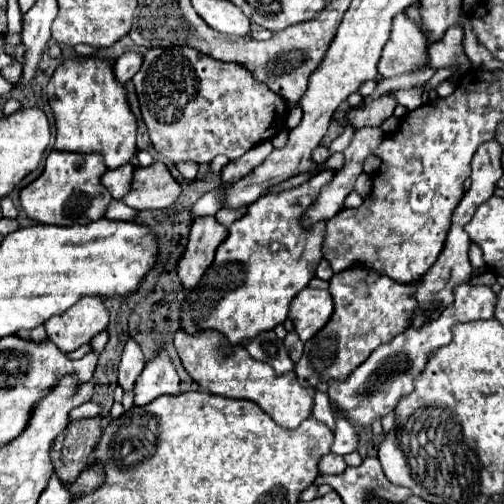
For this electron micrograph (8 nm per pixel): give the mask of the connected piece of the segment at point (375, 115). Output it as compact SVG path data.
M381 95L379 99L371 101L371 103L361 103L357 107L351 107L349 113L347 113L347 119L355 129L361 129L361 127L367 127L367 125L377 127L387 117L393 115L395 105L397 105L395 99L391 99L389 95Z

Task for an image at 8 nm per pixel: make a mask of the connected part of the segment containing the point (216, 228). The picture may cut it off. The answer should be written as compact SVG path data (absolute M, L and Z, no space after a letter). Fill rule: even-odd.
M199 217L191 225L189 243L177 263L177 277L185 291L191 291L195 283L205 275L207 267L213 263L215 249L227 237L227 227L219 225L215 217Z

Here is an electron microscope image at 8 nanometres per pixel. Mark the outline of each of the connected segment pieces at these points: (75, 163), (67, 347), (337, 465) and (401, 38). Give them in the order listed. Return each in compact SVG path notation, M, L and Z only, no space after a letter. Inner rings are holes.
M53 149L45 161L43 173L33 183L21 189L21 207L25 209L29 219L45 223L45 225L85 225L85 223L97 221L105 215L105 209L113 199L107 187L101 183L101 175L105 173L105 169L107 167L103 167L103 157L99 153L79 155L79 153L67 153L67 151Z
M91 295L87 299L81 299L79 303L75 303L75 307L71 307L71 311L65 311L63 315L53 315L47 323L45 323L45 329L47 329L47 335L49 339L63 351L75 351L79 349L81 345L89 343L97 333L101 333L109 323L109 313L103 305L101 299L91 299Z
M327 453L321 457L319 461L319 473L321 475L337 475L337 473L343 473L345 471L345 461L341 455L335 455L335 453Z
M405 13L395 15L391 37L383 47L379 73L383 77L399 77L429 67L427 37L411 23Z

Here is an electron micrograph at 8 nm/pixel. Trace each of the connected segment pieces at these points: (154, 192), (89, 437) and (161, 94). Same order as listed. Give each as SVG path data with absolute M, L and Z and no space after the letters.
M153 161L149 167L135 169L131 191L123 197L123 203L133 209L165 209L179 195L181 187L165 163Z
M89 417L71 421L67 429L57 437L51 459L55 473L61 481L73 483L81 469L93 461L93 451L103 435L103 417Z
M193 47L149 49L143 57L141 69L133 77L133 83L151 143L157 153L173 163L211 163L217 155L237 159L257 143L275 137L283 129L283 119L287 115L287 101L265 83L259 83L247 67L239 63L223 63L219 59L211 59L209 55L199 55Z

